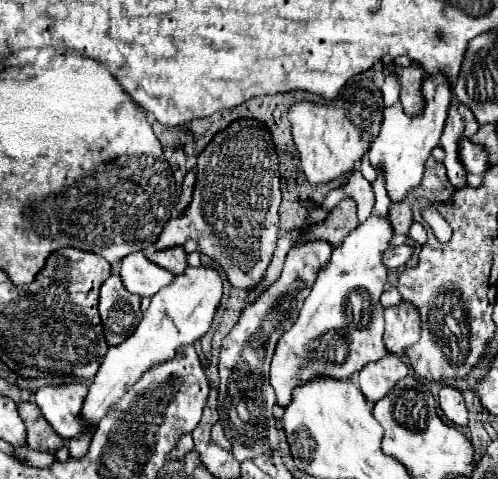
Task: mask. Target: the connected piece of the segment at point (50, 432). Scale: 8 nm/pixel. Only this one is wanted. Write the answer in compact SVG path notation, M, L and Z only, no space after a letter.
M17 403L17 409L27 425L27 441L29 441L31 449L55 453L63 445L63 439L57 437L57 431L41 415L41 411L37 409L35 403Z

